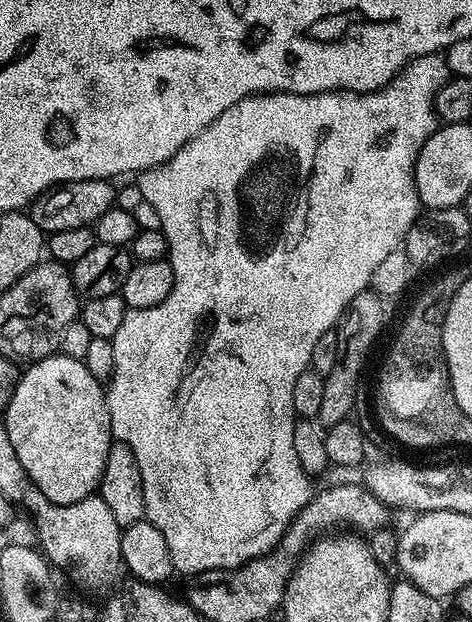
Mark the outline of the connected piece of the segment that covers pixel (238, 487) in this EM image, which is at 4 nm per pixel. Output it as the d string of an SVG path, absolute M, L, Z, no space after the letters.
M435 54L411 60L389 84L375 92L321 92L311 96L274 92L246 96L236 102L236 106L228 106L216 122L204 126L196 138L180 146L171 160L137 173L136 183L145 207L150 207L158 215L157 223L166 239L174 285L172 294L168 294L160 306L152 306L148 310L126 309L124 322L120 322L120 330L116 330L113 338L116 366L105 389L106 405L111 437L117 443L128 446L136 458L136 466L140 466L145 519L150 520L160 534L164 534L175 573L187 572L187 577L193 578L200 572L239 568L272 551L292 518L296 518L299 510L310 500L312 478L300 466L300 458L296 458L296 449L292 447L296 419L292 386L296 386L296 378L310 368L316 342L320 342L324 333L335 331L352 298L371 287L370 279L376 266L380 266L388 254L399 251L410 227L419 223L420 205L414 185L414 163L424 142L434 133L436 90L440 90L447 79L445 59Z

